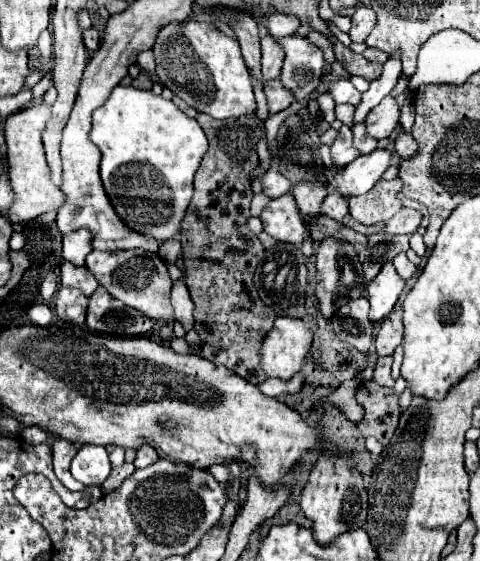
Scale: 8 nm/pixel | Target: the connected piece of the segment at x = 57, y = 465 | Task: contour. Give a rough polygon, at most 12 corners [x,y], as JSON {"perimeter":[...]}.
{"perimeter":[[64,439],[52,443],[54,473],[70,491],[84,485],[70,475],[76,445]]}

